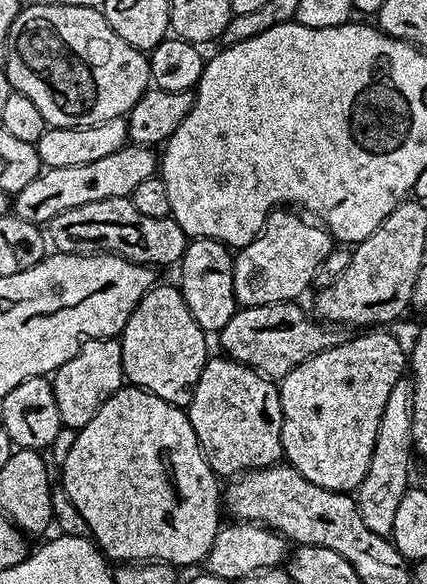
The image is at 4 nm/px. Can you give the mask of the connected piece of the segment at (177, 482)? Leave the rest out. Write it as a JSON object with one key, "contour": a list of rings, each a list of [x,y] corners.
{"contour":[[[124,387],[118,389],[109,399],[105,399],[105,403],[101,403],[97,415],[93,415],[93,419],[89,419],[89,423],[85,423],[85,427],[78,430],[72,437],[75,438],[72,439],[71,446],[68,447],[67,454],[63,457],[61,486],[67,492],[72,505],[77,507],[77,511],[81,513],[81,518],[85,519],[91,528],[94,544],[99,546],[104,557],[115,563],[168,561],[176,567],[189,567],[185,565],[195,565],[198,561],[199,564],[206,562],[209,547],[213,547],[213,539],[217,539],[221,528],[221,520],[219,521],[221,485],[219,489],[218,483],[220,484],[220,482],[217,480],[217,475],[212,471],[211,464],[207,461],[206,455],[203,454],[203,449],[200,447],[197,435],[191,426],[191,420],[187,418],[186,412],[180,406],[170,405],[165,399],[150,393],[148,389]]]}

